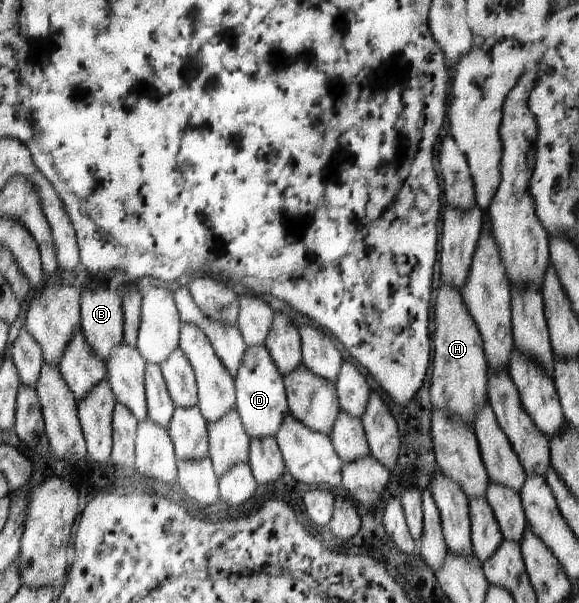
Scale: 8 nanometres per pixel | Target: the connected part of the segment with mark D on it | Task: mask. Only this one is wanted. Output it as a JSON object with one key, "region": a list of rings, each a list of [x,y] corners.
{"region":[[[265,346],[247,347],[242,363],[233,377],[235,383],[235,410],[250,439],[275,437],[284,416],[289,413],[283,375]]]}

